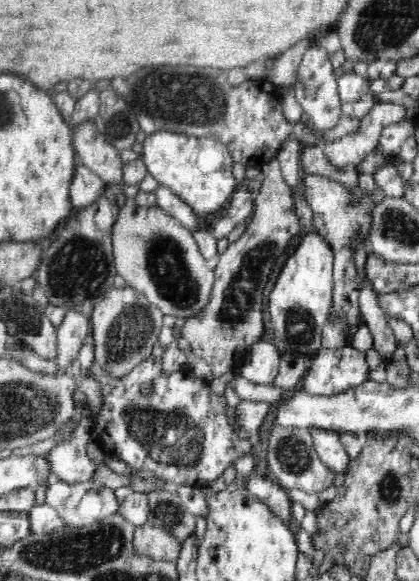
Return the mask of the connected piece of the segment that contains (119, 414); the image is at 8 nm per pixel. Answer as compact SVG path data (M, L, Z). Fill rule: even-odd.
M150 354L125 376L112 376L96 361L90 367L90 375L100 385L102 395L90 437L98 441L104 452L130 467L152 471L158 478L170 478L173 486L204 487L239 458L252 456L254 437L248 440L238 436L226 416L224 394L214 393L192 369L168 373L163 369L163 358ZM146 383L150 385L148 395L142 393Z

